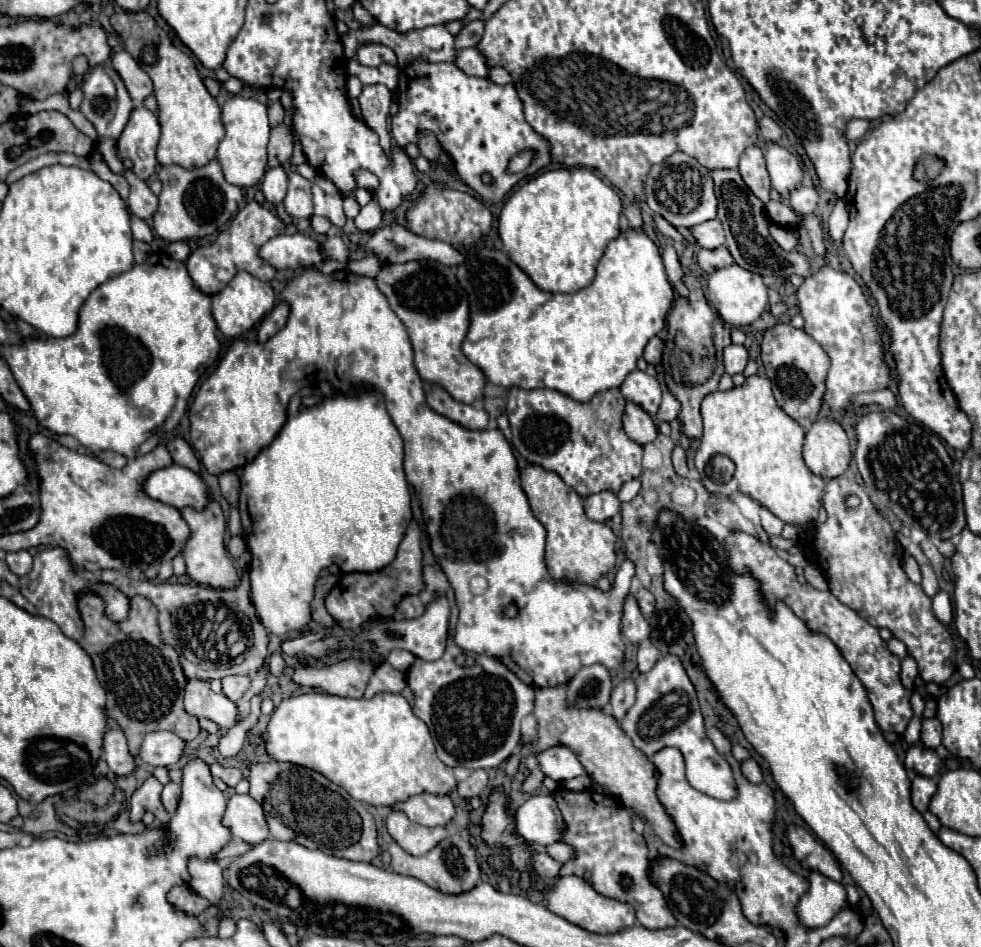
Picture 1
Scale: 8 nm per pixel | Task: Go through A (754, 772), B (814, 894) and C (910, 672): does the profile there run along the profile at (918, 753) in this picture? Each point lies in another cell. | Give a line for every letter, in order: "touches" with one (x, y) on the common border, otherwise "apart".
A: apart
B: apart
C: apart

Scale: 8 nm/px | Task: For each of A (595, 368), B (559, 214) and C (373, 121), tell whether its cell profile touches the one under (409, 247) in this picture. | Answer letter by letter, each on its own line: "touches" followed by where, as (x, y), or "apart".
A: touches (461, 261)
B: apart
C: apart

